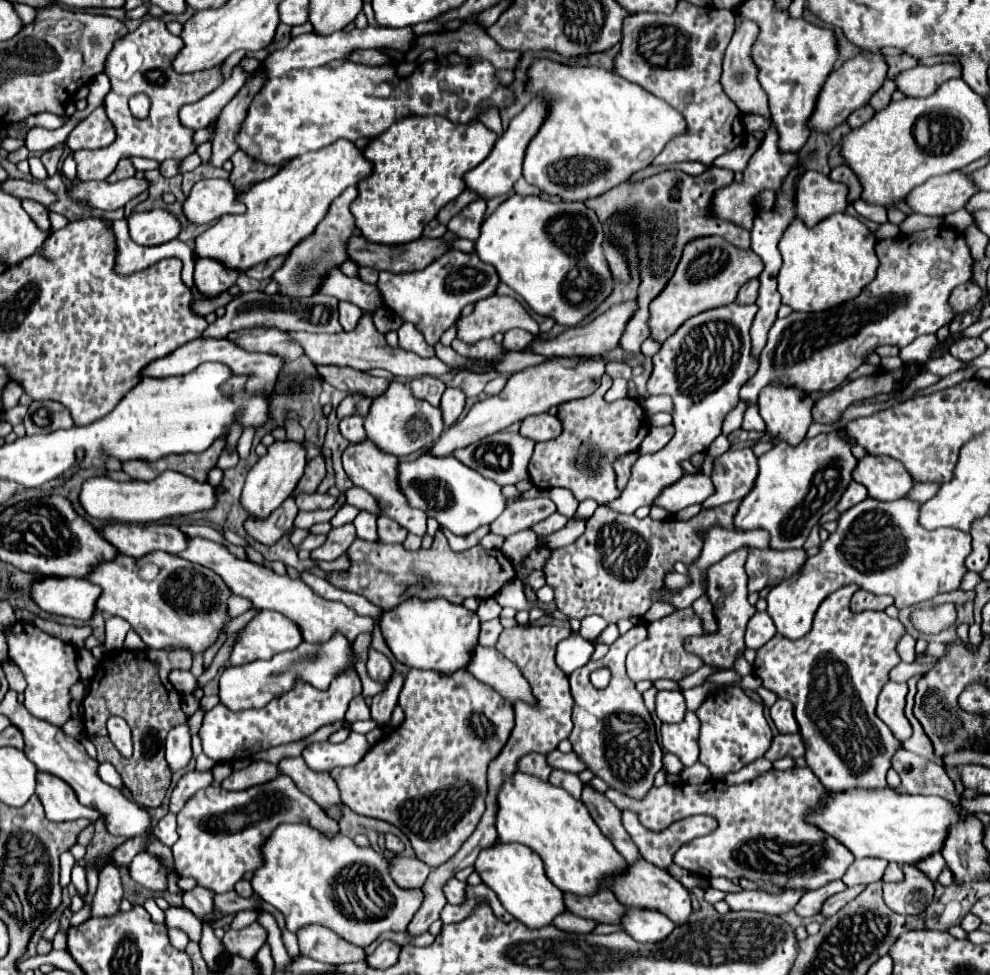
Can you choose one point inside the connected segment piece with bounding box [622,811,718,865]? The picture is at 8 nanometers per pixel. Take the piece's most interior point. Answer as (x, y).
(659, 847)

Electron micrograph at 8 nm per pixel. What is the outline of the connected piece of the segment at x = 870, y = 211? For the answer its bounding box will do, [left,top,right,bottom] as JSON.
[854,199,888,225]

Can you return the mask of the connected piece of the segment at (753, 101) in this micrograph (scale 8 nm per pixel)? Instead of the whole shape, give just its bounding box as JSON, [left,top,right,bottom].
[720,19,770,117]

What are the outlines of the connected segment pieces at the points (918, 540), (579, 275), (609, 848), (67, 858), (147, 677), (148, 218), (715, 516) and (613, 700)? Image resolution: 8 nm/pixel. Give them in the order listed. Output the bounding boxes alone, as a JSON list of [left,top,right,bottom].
[[768,499,972,639],[476,195,614,327],[496,771,626,895],[60,853,76,887],[84,649,192,809],[128,209,182,247],[544,501,738,623],[568,625,662,797]]

